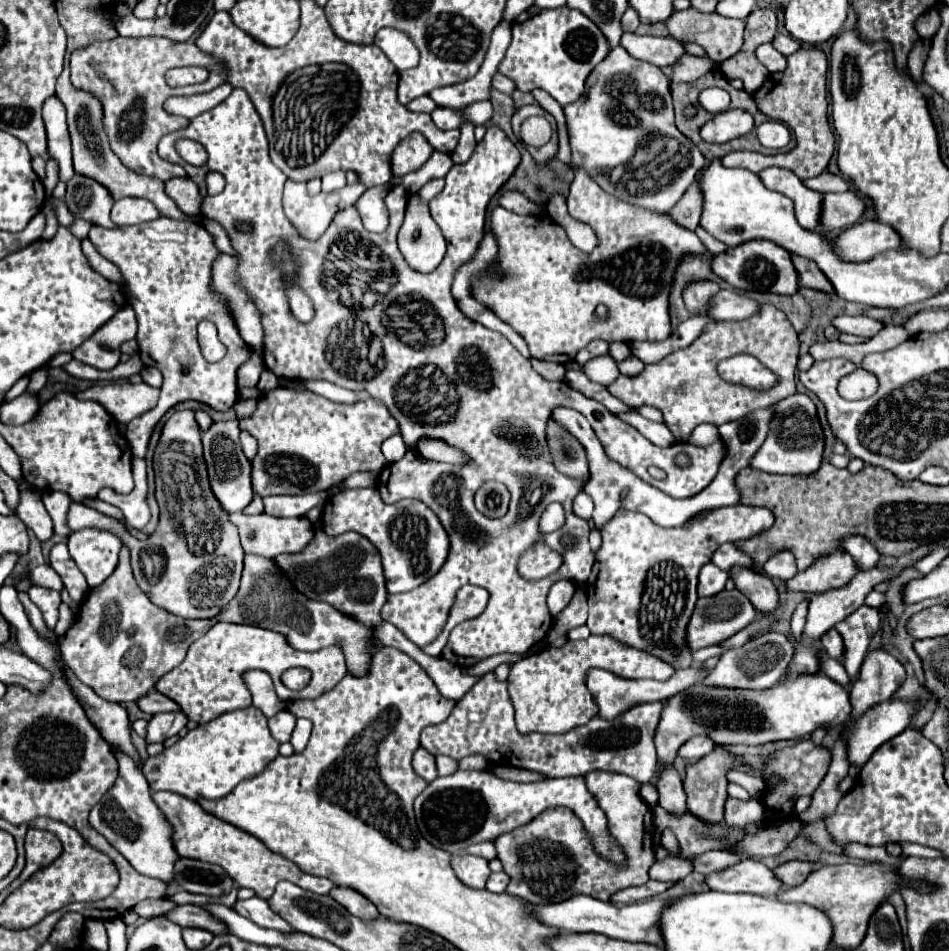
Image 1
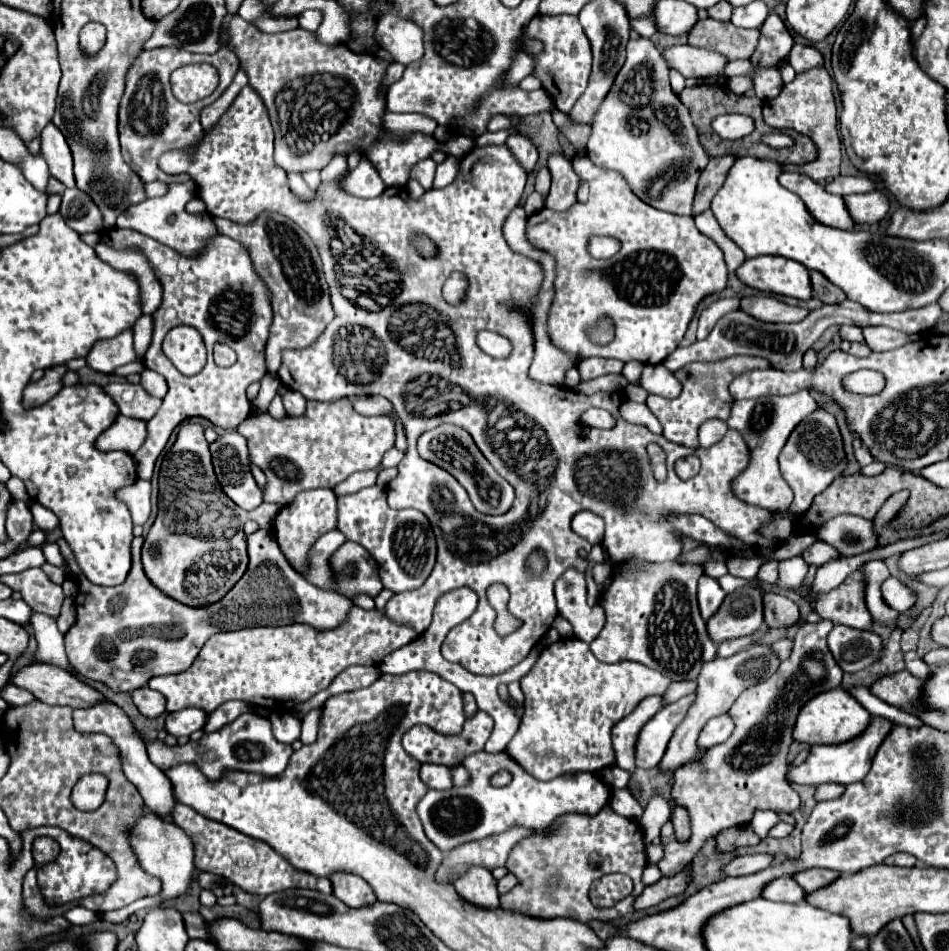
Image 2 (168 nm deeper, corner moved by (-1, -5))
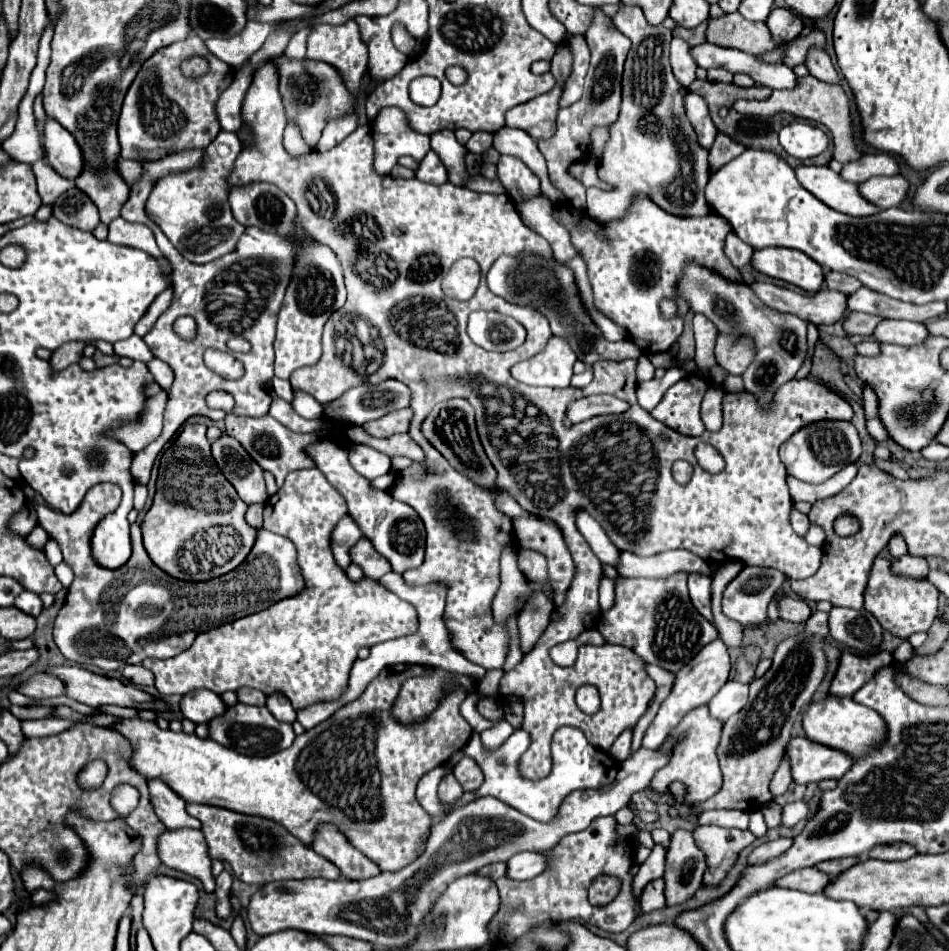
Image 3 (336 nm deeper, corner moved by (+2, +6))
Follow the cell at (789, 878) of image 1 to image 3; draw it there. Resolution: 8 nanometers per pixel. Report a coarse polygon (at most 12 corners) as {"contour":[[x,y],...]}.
{"contour":[[839,858],[819,862],[817,868],[829,876],[855,866],[861,858]]}

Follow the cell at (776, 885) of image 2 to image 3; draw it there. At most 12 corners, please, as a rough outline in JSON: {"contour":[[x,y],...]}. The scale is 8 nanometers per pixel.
{"contour":[[801,868],[779,878],[781,888],[823,892],[833,878],[819,868]]}

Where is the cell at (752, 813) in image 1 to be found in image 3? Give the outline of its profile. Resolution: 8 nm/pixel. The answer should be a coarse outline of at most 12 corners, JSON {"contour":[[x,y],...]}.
{"contour":[[697,826],[707,854],[703,886],[719,886],[739,852],[757,838],[749,830]]}

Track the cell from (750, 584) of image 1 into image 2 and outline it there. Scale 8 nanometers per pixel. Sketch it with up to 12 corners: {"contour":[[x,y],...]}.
{"contour":[[764,595],[764,623],[790,627],[798,607],[784,595]]}

